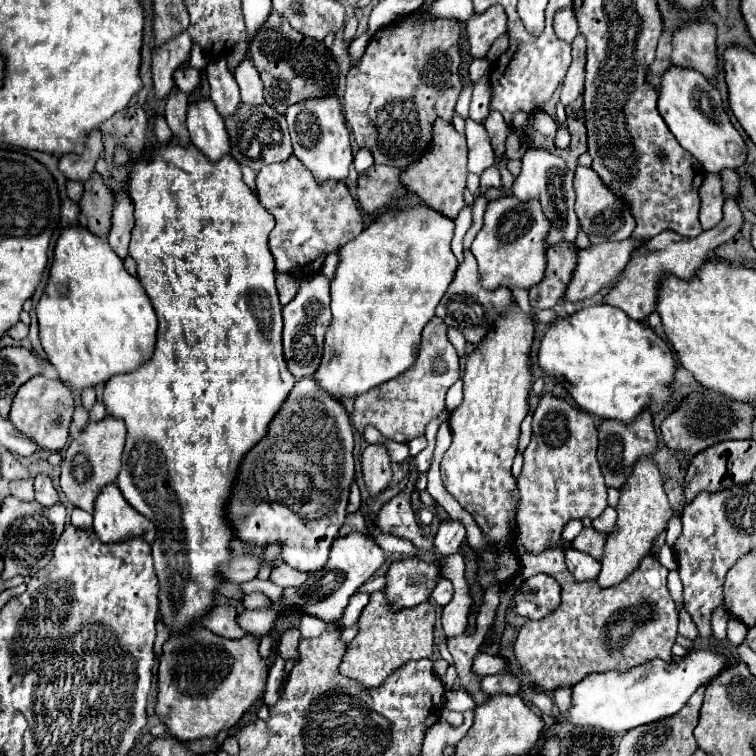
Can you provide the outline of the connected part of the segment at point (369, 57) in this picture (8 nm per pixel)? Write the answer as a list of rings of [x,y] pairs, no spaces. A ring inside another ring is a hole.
[[[409,14],[405,18],[391,22],[387,28],[377,30],[367,46],[361,64],[353,68],[347,76],[343,114],[353,130],[359,148],[367,146],[373,152],[375,164],[389,164],[397,168],[407,168],[409,164],[413,164],[431,142],[435,118],[451,120],[457,96],[461,92],[459,80],[461,24],[449,18],[435,18],[435,20],[415,20],[415,18],[417,16]]]

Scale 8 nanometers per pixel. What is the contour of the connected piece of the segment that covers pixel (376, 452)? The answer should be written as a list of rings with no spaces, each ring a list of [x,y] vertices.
[[[367,444],[367,448],[361,454],[361,466],[363,466],[363,480],[371,496],[377,496],[381,490],[389,486],[391,458],[383,444]]]

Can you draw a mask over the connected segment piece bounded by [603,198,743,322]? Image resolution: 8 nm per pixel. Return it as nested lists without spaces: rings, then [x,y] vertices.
[[[727,198],[725,204],[723,204],[723,220],[717,226],[713,226],[709,230],[703,230],[697,238],[685,238],[685,236],[681,236],[677,232],[669,232],[669,230],[653,236],[647,244],[633,250],[631,260],[625,266],[625,270],[621,272],[619,282],[603,298],[605,304],[621,308],[629,318],[633,318],[637,322],[645,322],[647,316],[651,312],[655,312],[657,286],[659,286],[661,274],[675,274],[675,276],[679,276],[683,280],[693,278],[697,268],[705,260],[709,260],[709,254],[717,246],[721,246],[723,242],[731,240],[741,230],[741,224],[743,224],[743,216],[741,216],[741,210],[739,210],[737,202],[733,198]]]

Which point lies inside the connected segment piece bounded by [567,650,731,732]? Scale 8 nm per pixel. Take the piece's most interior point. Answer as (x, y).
(616, 701)

